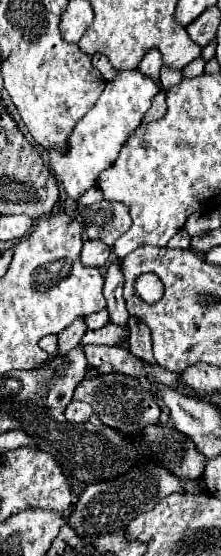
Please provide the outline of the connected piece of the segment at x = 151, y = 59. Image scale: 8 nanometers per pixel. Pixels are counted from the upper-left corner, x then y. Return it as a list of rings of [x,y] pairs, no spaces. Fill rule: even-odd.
[[[151,50],[149,54],[145,54],[143,62],[141,62],[141,74],[145,74],[147,78],[153,78],[159,84],[159,70],[161,70],[161,54],[157,50]]]

